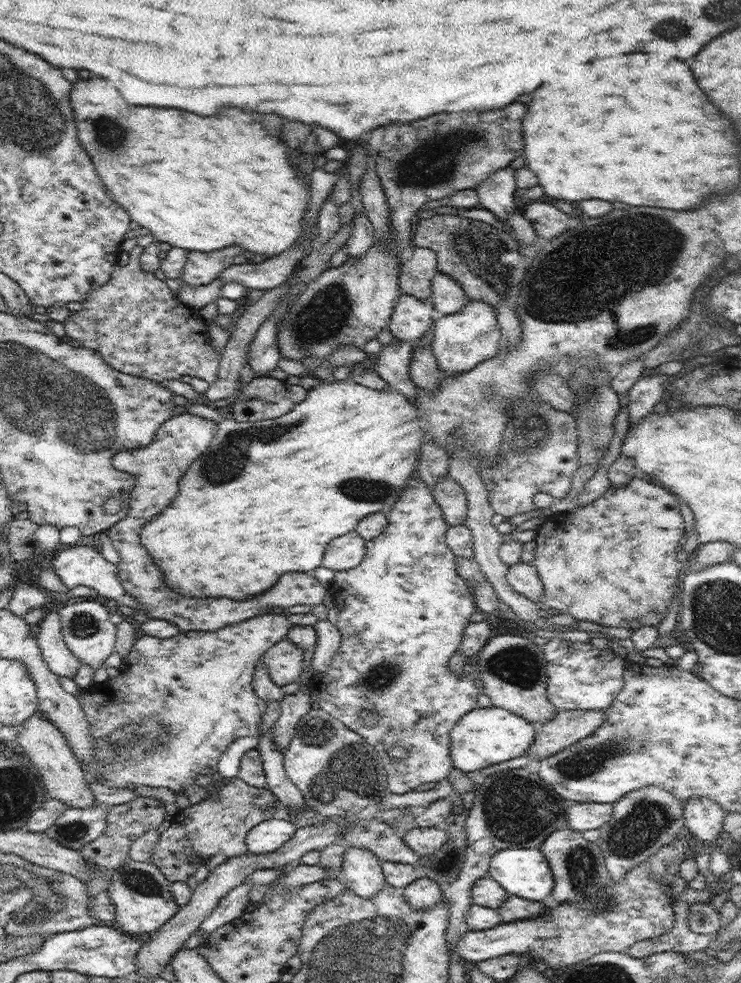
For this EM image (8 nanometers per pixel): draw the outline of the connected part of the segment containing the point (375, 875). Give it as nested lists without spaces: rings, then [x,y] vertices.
[[[348,847],[343,856],[342,879],[358,896],[369,899],[383,887],[381,860],[364,847]]]

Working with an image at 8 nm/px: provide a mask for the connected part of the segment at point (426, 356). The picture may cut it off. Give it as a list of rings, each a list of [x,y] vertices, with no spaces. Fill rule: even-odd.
[[[431,344],[424,345],[413,352],[409,375],[416,386],[423,388],[427,393],[435,393],[442,377],[442,370],[438,366]]]

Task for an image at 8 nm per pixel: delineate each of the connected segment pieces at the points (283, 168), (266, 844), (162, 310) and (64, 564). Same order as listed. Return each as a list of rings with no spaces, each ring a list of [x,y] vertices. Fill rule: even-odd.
[[[96,78],[96,80],[80,80],[74,84],[72,88],[72,110],[74,110],[74,118],[76,118],[76,126],[78,126],[78,138],[85,153],[91,158],[94,169],[100,181],[104,183],[104,187],[108,189],[108,195],[112,197],[112,201],[116,201],[118,205],[122,205],[122,209],[128,213],[130,219],[138,222],[141,227],[147,228],[153,233],[158,242],[166,242],[171,247],[185,249],[190,252],[213,252],[220,250],[224,246],[242,246],[246,250],[252,250],[256,254],[266,254],[273,257],[274,254],[280,254],[282,250],[288,251],[288,248],[300,240],[302,236],[302,218],[304,212],[308,210],[308,188],[310,182],[304,178],[298,178],[290,160],[288,160],[288,152],[286,152],[287,143],[284,144],[280,138],[268,134],[262,124],[252,120],[252,114],[242,112],[240,108],[224,108],[220,114],[212,116],[212,118],[202,118],[198,114],[190,114],[190,112],[178,112],[178,108],[160,108],[160,106],[132,106],[126,104],[124,98],[116,92],[116,88],[112,88],[106,80]]]
[[[284,819],[263,820],[253,826],[246,836],[247,849],[254,854],[268,854],[278,850],[297,831],[292,821]]]
[[[137,245],[129,253],[128,264],[114,265],[110,280],[88,292],[80,303],[80,310],[71,312],[66,318],[66,336],[72,344],[82,345],[101,354],[101,357],[114,369],[137,377],[164,382],[165,380],[180,379],[188,374],[191,377],[202,378],[208,384],[217,382],[220,355],[210,345],[208,324],[199,314],[199,310],[183,304],[178,295],[158,279],[154,272],[146,272],[141,267],[143,249]]]
[[[76,544],[70,546],[61,545],[59,550],[54,552],[52,557],[55,574],[62,580],[69,590],[75,586],[88,586],[88,588],[96,590],[98,595],[116,600],[119,605],[143,610],[147,615],[147,619],[154,619],[148,614],[148,610],[146,610],[142,604],[137,602],[135,598],[132,598],[132,596],[124,590],[120,577],[117,574],[117,565],[104,559],[98,546]]]

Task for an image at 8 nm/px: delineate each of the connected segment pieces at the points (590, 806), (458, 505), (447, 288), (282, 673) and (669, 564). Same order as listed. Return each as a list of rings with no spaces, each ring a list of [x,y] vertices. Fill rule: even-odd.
[[[596,802],[567,803],[567,823],[571,829],[584,832],[592,828],[600,828],[610,822],[613,815],[613,805]]]
[[[445,476],[439,480],[432,494],[450,527],[465,524],[468,505],[466,491],[461,484],[450,476]]]
[[[436,273],[431,280],[432,294],[430,299],[434,309],[444,315],[456,314],[468,304],[469,298],[450,275]]]
[[[288,638],[277,642],[263,656],[270,679],[277,686],[299,682],[304,671],[304,650]]]
[[[638,475],[624,486],[609,487],[592,504],[545,518],[533,540],[536,545],[533,563],[543,582],[541,602],[551,612],[570,614],[576,624],[588,620],[633,631],[642,626],[658,626],[666,617],[672,598],[679,594],[684,570],[682,566],[676,568],[676,552],[682,547],[687,532],[678,501],[672,492]]]

